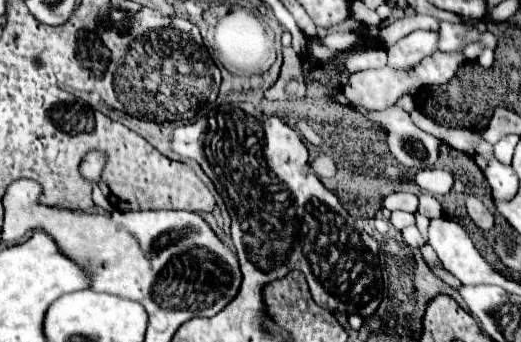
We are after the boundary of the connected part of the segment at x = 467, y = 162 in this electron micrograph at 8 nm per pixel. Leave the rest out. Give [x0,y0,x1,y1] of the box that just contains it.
[434,146,490,214]

